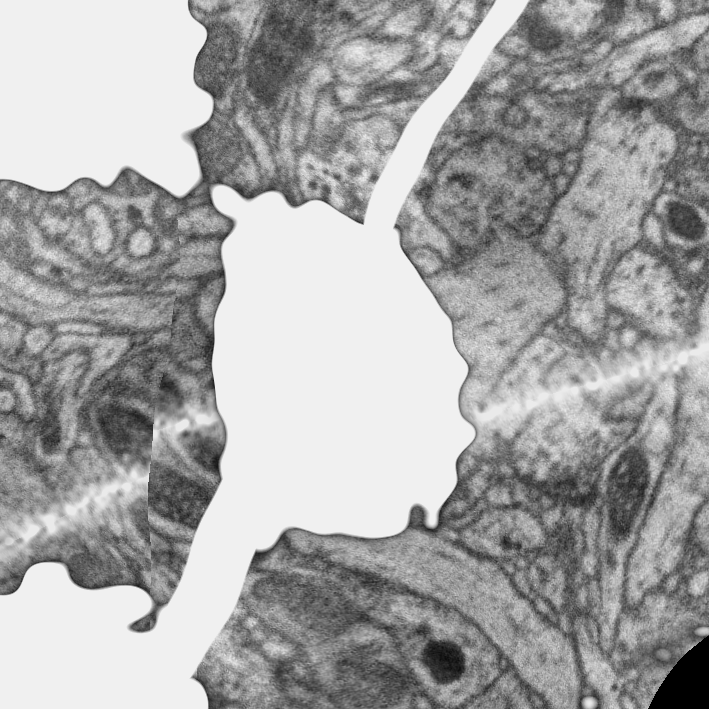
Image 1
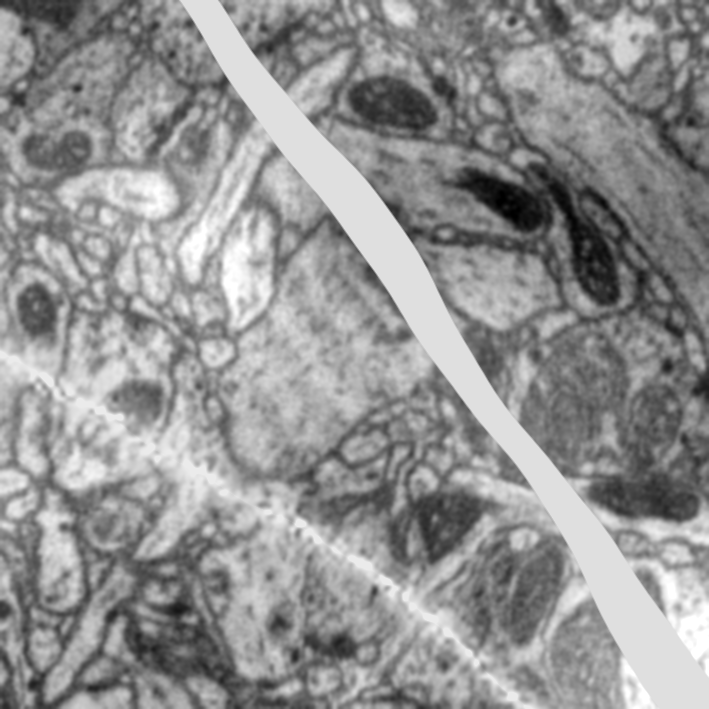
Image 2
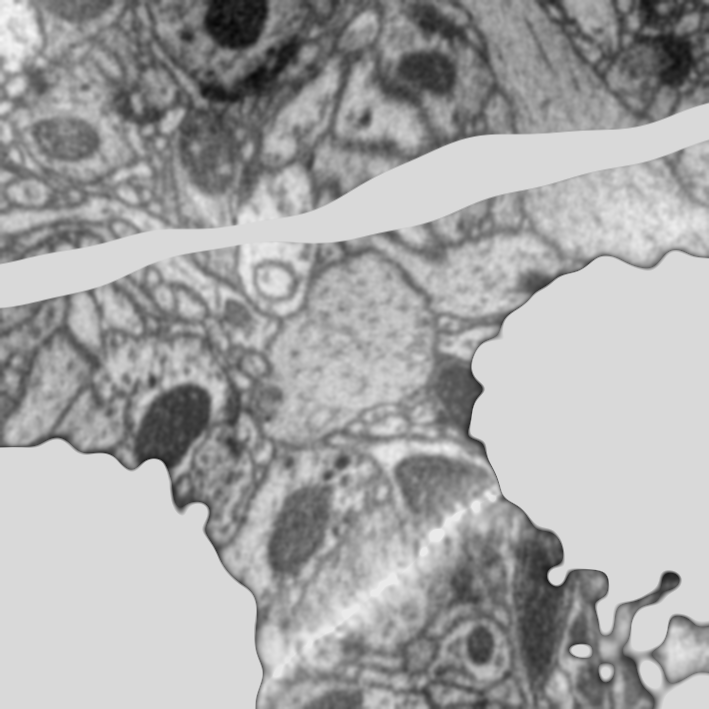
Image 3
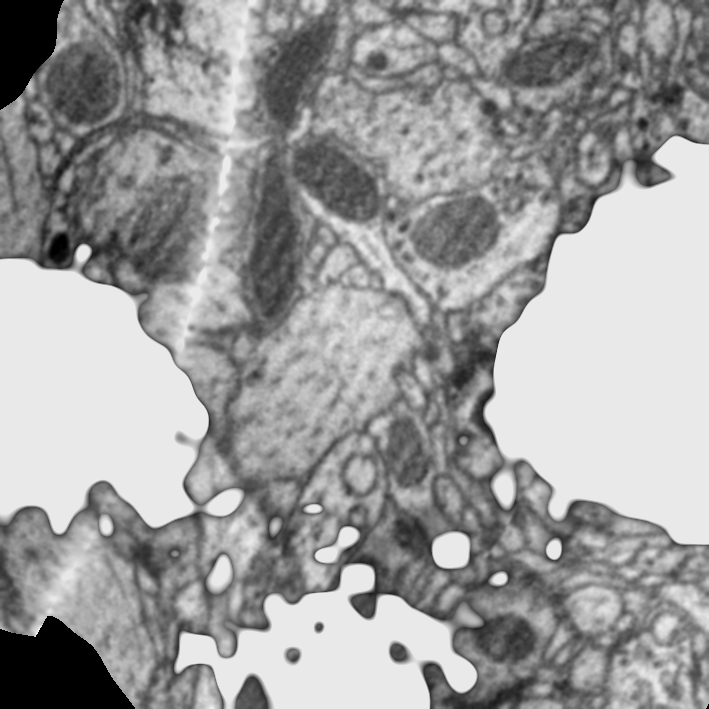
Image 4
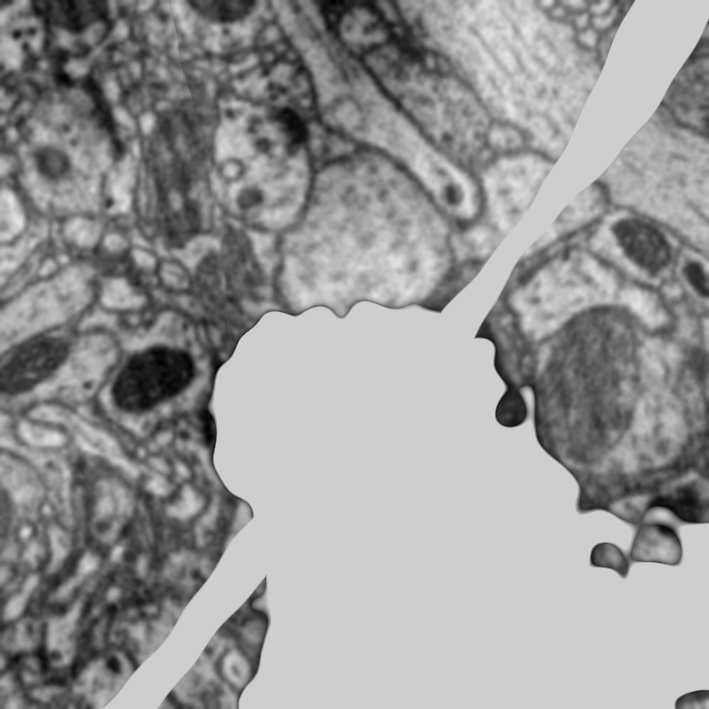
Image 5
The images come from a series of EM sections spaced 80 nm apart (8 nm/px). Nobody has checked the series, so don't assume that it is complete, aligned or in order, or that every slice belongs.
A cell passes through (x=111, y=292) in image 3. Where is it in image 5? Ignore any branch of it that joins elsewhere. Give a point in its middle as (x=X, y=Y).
(x=120, y=295)

